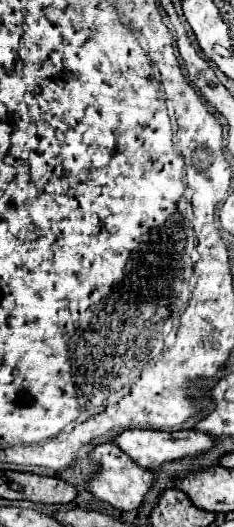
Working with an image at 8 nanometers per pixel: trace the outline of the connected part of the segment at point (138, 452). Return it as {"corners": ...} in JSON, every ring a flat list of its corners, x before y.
{"corners":[[124,430,112,442,122,446,122,450,126,450,126,454,138,462,138,466,158,468,166,460,194,456,212,448,214,438,194,430]]}

